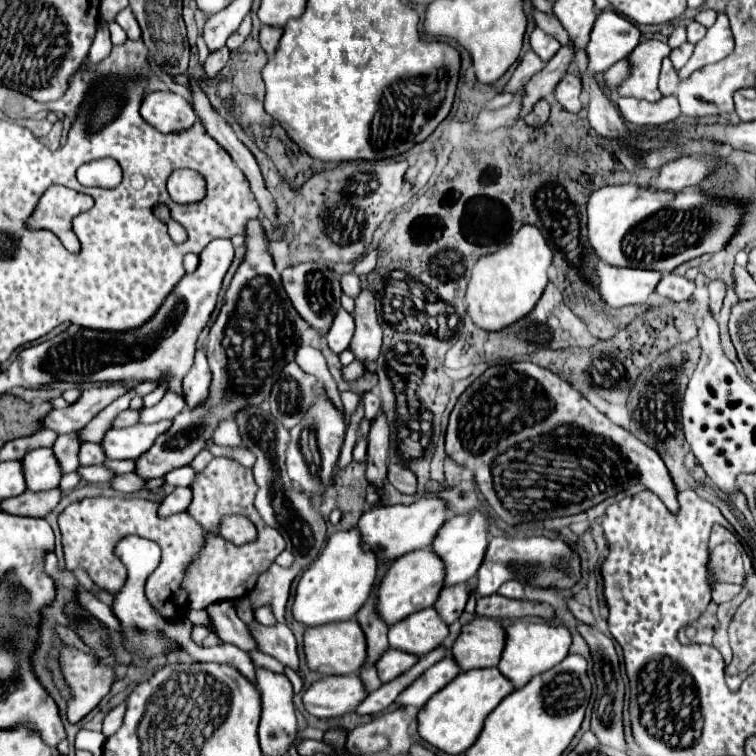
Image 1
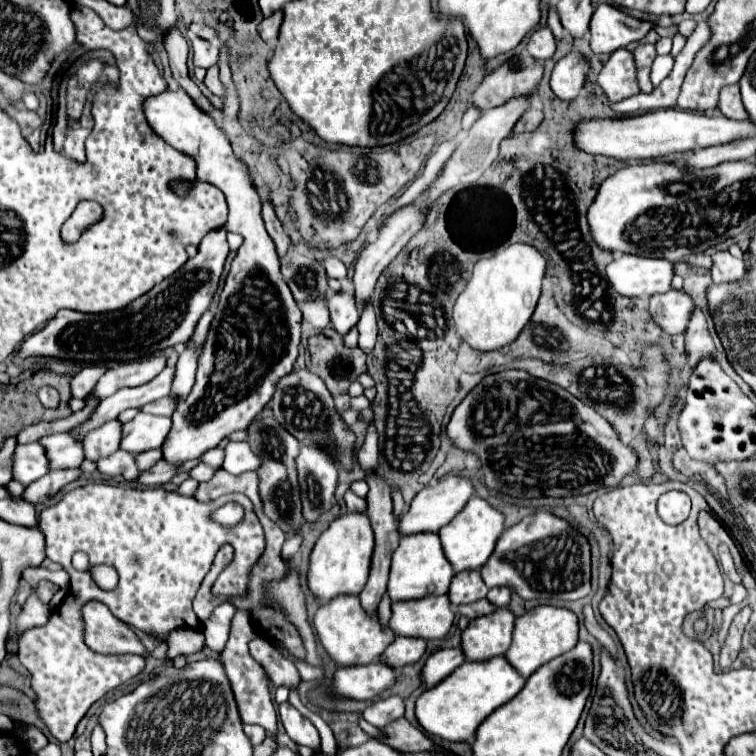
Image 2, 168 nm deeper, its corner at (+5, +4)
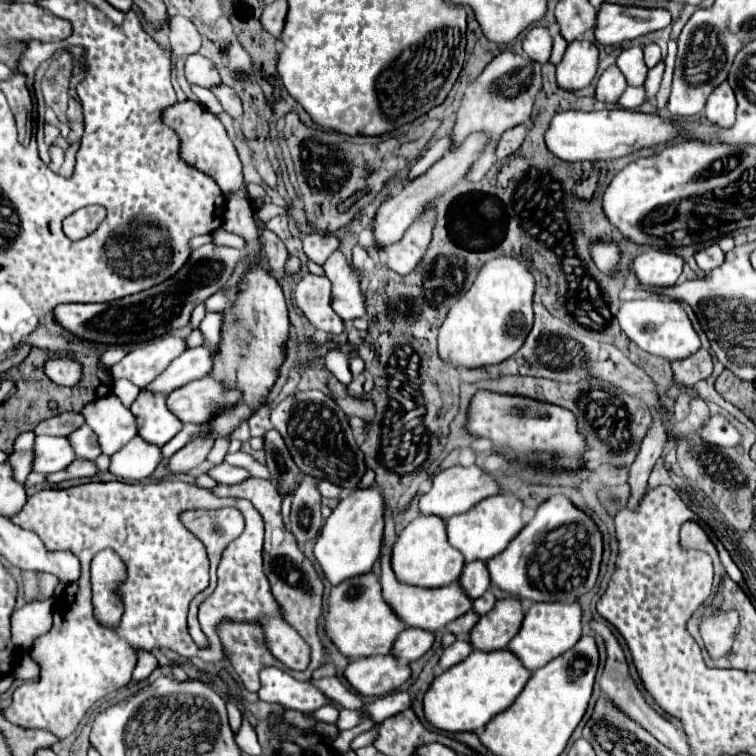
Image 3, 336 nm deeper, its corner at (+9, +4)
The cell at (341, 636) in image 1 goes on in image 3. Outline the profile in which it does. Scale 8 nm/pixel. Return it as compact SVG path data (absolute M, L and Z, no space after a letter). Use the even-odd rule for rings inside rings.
M372 572L356 576L352 580L344 580L342 584L332 588L326 614L326 636L346 658L354 660L388 654L392 642L404 628L404 622L400 622L388 608L388 604L382 600L380 582Z

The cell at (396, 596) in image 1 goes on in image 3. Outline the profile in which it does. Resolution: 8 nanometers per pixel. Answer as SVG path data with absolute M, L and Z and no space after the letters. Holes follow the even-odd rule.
M436 516L414 518L392 546L392 570L396 580L402 584L412 584L420 588L442 588L458 580L464 568L464 558L456 548L448 544L446 524Z

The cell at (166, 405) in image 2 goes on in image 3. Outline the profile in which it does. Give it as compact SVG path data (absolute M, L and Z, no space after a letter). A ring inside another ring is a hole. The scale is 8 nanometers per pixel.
M200 378L176 388L166 396L168 410L182 422L204 424L222 406L232 406L240 400L240 392L234 388L224 388L212 378Z

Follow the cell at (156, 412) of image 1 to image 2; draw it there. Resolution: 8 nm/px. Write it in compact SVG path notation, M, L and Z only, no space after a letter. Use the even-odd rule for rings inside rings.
M202 346L198 348L186 348L176 364L176 384L172 386L172 392L176 392L176 396L188 396L188 392L192 390L194 384L194 374L196 374L196 362L198 356L202 352Z

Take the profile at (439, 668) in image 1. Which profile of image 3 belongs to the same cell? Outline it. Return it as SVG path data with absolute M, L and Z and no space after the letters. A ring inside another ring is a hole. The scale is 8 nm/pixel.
M456 640L452 646L444 648L444 654L440 656L440 662L438 662L438 670L452 668L454 664L462 662L470 652L472 652L472 646L468 640Z

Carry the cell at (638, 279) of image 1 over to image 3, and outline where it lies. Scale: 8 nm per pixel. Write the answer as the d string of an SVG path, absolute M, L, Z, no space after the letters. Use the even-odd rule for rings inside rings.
M650 248L632 260L630 270L642 286L670 288L676 284L682 272L682 266L684 266L684 260L680 256Z

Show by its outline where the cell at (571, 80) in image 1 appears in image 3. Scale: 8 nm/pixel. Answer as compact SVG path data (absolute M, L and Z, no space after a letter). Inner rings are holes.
M570 42L562 62L556 66L556 84L562 90L582 90L596 76L598 48L592 42Z

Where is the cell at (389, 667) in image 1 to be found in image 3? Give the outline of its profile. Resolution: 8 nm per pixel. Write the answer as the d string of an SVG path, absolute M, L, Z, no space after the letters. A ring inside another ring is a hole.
M406 628L394 642L390 654L396 656L400 662L414 662L418 660L422 654L428 652L428 648L434 642L434 634L432 632L424 632L420 628Z

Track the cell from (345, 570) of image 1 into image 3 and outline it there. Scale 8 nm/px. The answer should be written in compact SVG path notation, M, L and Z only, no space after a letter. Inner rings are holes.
M378 486L354 490L350 496L340 500L330 518L324 522L322 532L314 544L314 556L326 580L334 586L342 584L352 576L362 576L368 570L372 570L372 564L380 554L382 532L384 532L384 496Z

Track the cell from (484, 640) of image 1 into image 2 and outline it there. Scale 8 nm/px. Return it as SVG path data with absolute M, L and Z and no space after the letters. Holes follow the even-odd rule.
M496 608L488 616L480 616L462 632L462 650L468 660L488 660L506 654L512 642L514 612L510 608Z

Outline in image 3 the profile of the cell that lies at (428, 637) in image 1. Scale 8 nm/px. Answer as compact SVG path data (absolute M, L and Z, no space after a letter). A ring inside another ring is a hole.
M386 534L386 540L388 540L388 550L382 558L382 576L380 576L380 584L382 584L382 596L386 600L386 604L394 610L394 614L406 624L406 626L412 626L412 628L422 628L422 630L428 630L428 632L438 632L442 630L448 622L456 620L458 616L462 616L464 612L470 610L472 606L472 600L464 594L464 590L460 588L458 582L454 584L448 584L444 588L414 588L414 586L406 586L406 584L400 584L396 578L394 578L394 572L390 568L390 546L394 542L394 534Z

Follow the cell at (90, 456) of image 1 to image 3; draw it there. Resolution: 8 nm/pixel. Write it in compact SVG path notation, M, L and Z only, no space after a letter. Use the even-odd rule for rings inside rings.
M106 396L86 404L82 408L82 416L92 432L98 436L98 444L102 454L112 456L126 442L136 436L136 422L130 410L122 406L116 396Z

